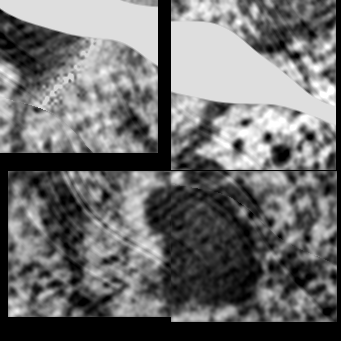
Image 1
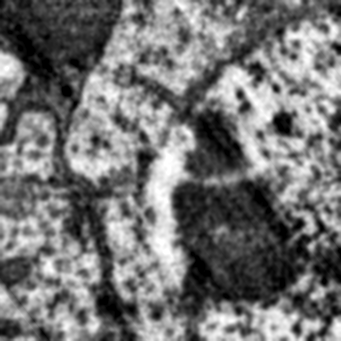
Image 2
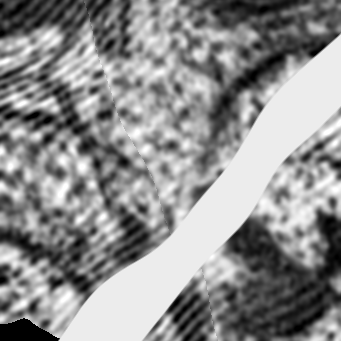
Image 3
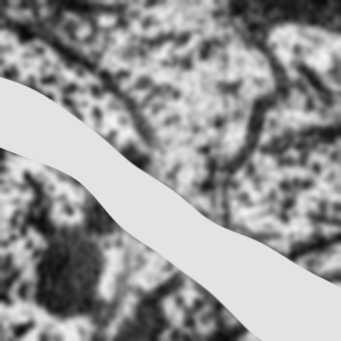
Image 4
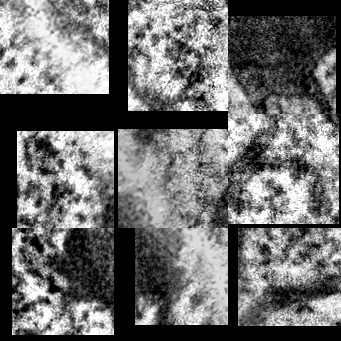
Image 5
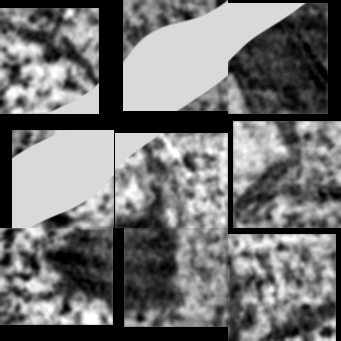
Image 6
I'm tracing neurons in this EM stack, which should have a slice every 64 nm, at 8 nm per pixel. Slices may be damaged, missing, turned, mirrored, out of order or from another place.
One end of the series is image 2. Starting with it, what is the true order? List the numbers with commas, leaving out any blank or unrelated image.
2, 1, 5, 6, 3, 4

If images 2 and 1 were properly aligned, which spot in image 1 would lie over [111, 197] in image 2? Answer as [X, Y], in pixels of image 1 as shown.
[78, 208]

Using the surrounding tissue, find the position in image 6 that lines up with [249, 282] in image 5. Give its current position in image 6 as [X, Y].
[252, 332]

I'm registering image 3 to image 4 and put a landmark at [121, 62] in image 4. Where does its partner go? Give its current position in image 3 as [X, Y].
[213, 76]

